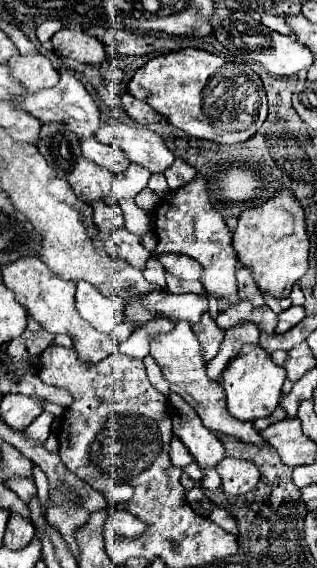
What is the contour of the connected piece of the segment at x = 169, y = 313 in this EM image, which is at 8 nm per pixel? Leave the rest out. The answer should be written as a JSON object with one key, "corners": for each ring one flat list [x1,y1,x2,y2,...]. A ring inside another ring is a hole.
{"corners":[[154,291,144,299,144,305,138,305,138,301,130,307,126,307,124,317,126,321,146,321,156,311,164,313,170,319,186,319,190,323,198,323,200,315,208,311,208,301,198,295,174,295,168,291]]}

